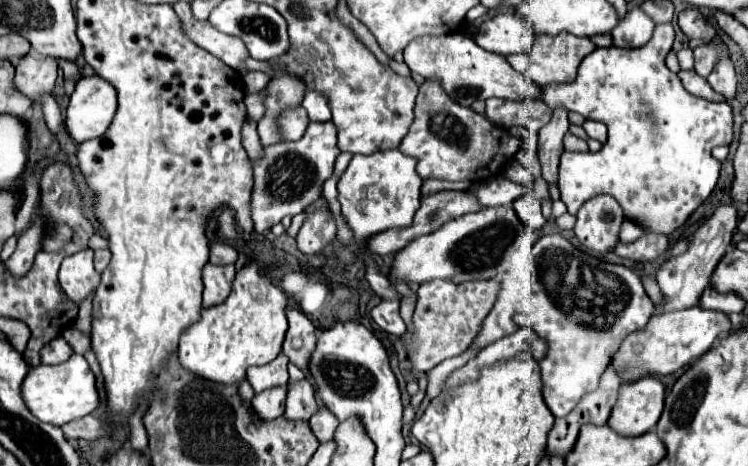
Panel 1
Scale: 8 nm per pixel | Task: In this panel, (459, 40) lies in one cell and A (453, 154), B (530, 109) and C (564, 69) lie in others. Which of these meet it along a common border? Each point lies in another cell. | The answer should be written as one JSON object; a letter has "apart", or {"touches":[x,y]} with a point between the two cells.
{"A":{"touches":[446,93]},"B":{"touches":[512,99]},"C":{"touches":[532,80]}}

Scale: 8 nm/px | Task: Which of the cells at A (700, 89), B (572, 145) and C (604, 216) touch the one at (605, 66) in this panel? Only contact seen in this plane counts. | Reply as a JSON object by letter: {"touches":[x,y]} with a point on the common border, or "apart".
{"A":{"touches":[695,95]},"B":{"touches":[576,151]},"C":{"touches":[604,193]}}

